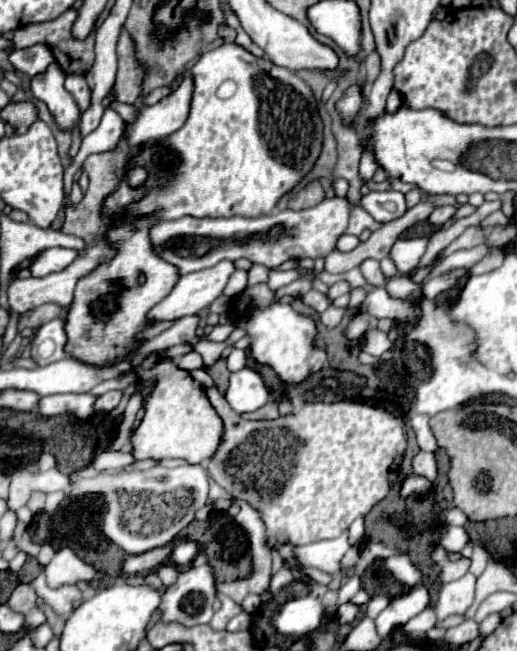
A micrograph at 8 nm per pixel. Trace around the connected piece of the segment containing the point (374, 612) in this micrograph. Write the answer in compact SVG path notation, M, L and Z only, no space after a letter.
M375 595L371 601L369 601L369 605L367 605L367 617L371 617L371 619L375 619L387 605L389 605L389 597L385 597L385 595Z

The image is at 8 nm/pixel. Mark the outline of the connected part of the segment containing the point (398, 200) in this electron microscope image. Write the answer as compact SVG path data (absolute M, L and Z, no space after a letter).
M371 191L363 195L361 207L373 215L375 221L389 223L397 217L401 217L407 207L405 207L405 197L399 191Z

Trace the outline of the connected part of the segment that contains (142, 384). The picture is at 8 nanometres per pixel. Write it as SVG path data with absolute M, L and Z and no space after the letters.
M153 353L149 357L145 357L139 365L135 365L133 369L121 373L129 375L135 373L137 381L135 381L135 389L143 399L143 409L145 415L141 419L141 423L135 427L135 431L131 433L131 455L141 461L141 459L187 459L189 463L203 463L205 459L209 459L215 453L215 447L219 445L219 435L223 429L223 423L217 415L217 411L211 407L211 401L207 399L207 389L203 383L195 381L191 377L189 371L181 369L175 359L171 357L163 357L161 353Z

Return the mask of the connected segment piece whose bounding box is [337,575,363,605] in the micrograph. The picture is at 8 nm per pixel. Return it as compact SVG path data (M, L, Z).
M355 575L353 579L349 579L349 581L341 587L341 591L339 591L339 599L337 599L337 605L349 601L349 599L355 597L361 589L363 589L363 587L361 587L361 581L359 581L359 575Z

